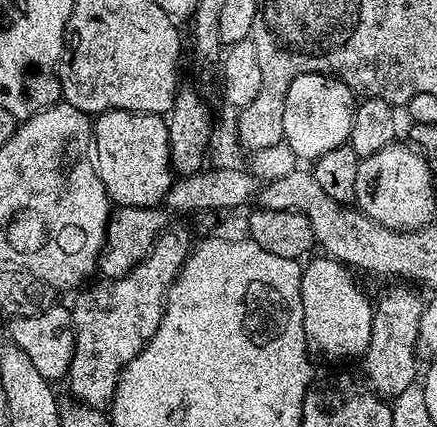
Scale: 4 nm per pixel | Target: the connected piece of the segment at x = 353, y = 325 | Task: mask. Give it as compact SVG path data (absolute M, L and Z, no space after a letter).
M309 259L309 264L305 263L300 273L302 322L309 353L317 357L329 356L332 360L340 360L343 356L363 357L370 342L373 301L368 301L367 294L356 285L356 280L352 277L355 275L345 265L339 260L323 259Z

